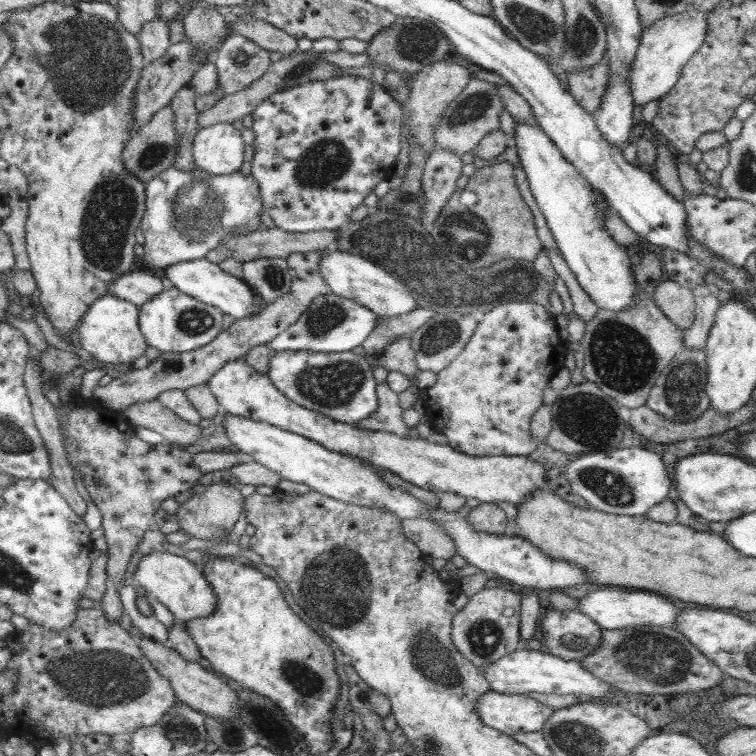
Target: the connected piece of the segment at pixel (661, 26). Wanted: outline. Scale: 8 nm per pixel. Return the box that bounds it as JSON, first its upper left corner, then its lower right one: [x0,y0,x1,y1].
[629,4,709,106]

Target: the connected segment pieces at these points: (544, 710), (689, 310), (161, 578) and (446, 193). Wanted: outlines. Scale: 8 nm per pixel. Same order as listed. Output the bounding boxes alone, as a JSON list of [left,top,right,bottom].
[[477,692,555,734],[651,280,696,330],[133,551,217,623],[421,149,464,224]]

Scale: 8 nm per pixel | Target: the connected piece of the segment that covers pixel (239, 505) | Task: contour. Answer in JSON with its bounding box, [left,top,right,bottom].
[175,482,245,540]

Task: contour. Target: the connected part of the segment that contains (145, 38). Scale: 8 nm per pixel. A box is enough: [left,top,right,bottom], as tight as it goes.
[135,18,171,62]

